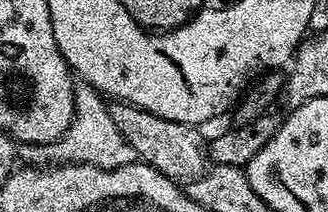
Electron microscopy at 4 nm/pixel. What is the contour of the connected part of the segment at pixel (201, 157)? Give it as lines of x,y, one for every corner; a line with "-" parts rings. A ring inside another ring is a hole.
126,103
112,104
110,112
117,130
129,141
142,164
151,165
176,183
195,181
207,172
209,153
205,148
205,137
203,141
202,135
199,134
202,132
196,126
161,119
161,115
153,115

